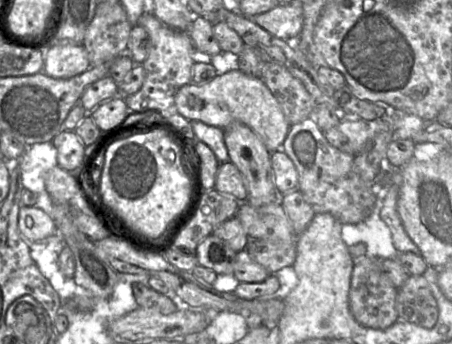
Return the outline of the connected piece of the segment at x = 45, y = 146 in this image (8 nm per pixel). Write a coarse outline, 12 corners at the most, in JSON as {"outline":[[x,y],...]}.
{"outline":[[52,142],[26,146],[19,158],[24,189],[37,194],[35,207],[53,218],[45,188],[58,165]]}

